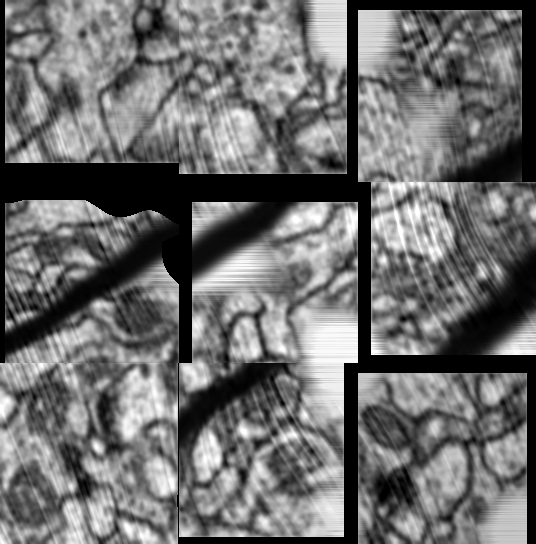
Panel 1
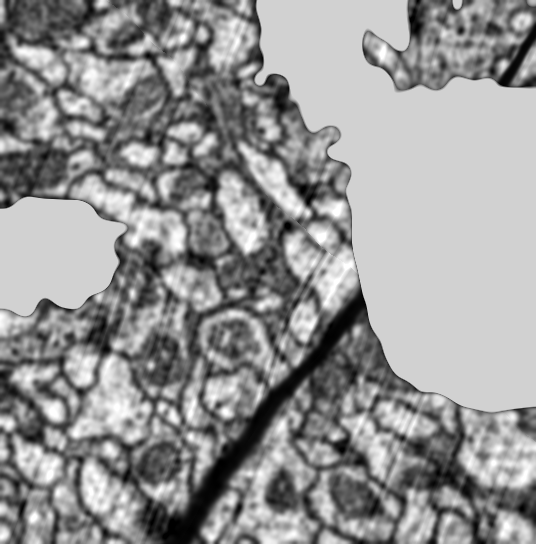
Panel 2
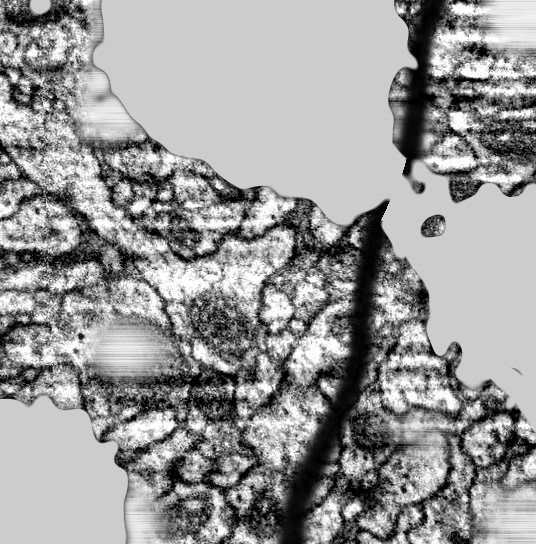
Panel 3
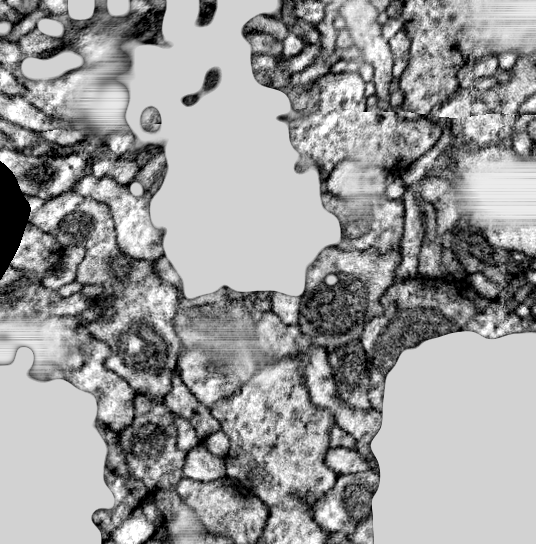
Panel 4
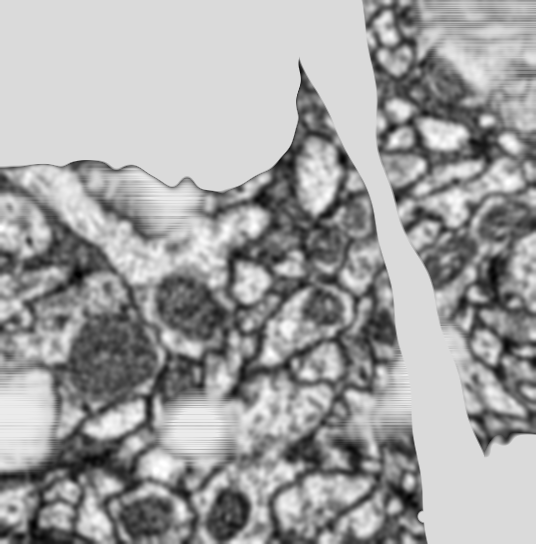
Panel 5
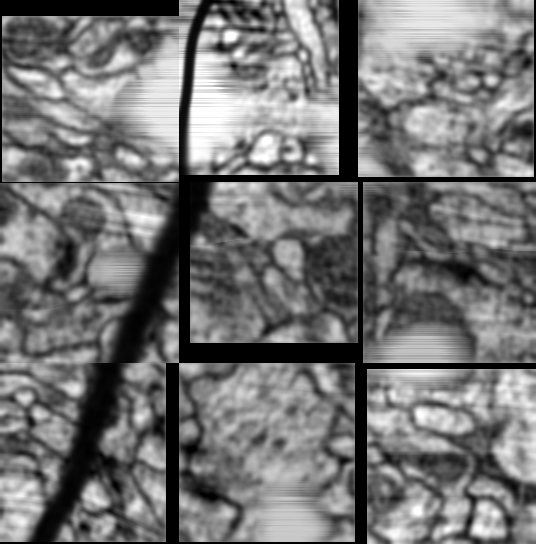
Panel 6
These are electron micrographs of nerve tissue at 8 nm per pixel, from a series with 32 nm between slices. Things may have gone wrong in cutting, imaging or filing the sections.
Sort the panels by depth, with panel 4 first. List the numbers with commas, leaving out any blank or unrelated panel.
4, 6, 1, 2, 3, 5

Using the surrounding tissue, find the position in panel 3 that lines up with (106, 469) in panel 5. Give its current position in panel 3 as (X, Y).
(136, 478)

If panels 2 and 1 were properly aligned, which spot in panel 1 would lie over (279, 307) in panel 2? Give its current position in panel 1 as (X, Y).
(237, 436)

